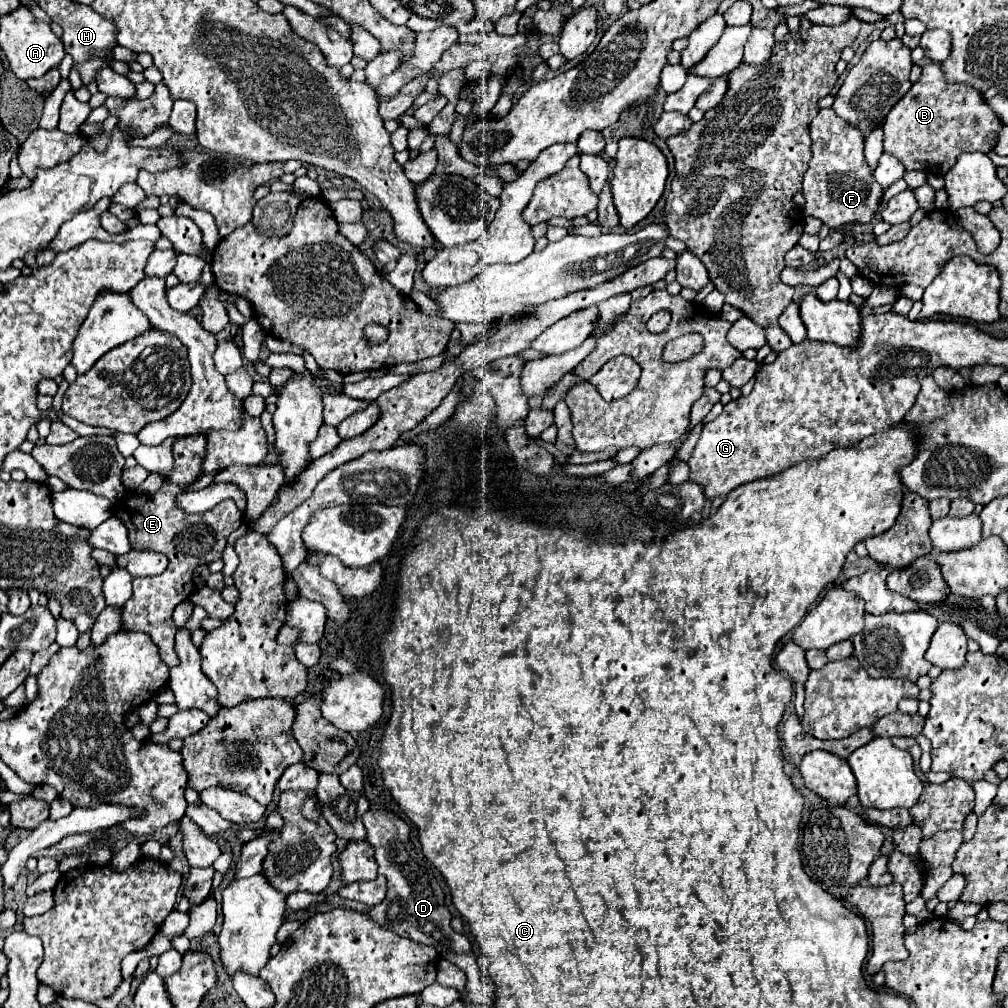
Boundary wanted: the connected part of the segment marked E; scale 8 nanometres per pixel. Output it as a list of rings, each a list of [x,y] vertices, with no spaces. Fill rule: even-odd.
[[[185,436],[179,438],[173,446],[175,468],[169,474],[163,474],[169,482],[153,496],[129,494],[115,506],[115,516],[123,520],[129,528],[129,540],[135,550],[153,550],[169,558],[169,566],[163,574],[151,578],[133,580],[133,596],[123,606],[123,630],[145,632],[159,646],[161,660],[173,668],[179,664],[175,652],[175,632],[177,624],[173,622],[173,608],[187,600],[194,590],[193,570],[199,564],[209,564],[223,558],[227,538],[245,522],[245,514],[235,506],[235,500],[223,500],[213,510],[203,514],[185,514],[175,506],[175,496],[187,492],[187,486],[201,476],[201,456],[205,454],[205,436]]]

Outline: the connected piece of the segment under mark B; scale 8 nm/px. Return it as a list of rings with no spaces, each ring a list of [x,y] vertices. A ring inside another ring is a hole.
[[[929,64],[923,68],[921,78],[911,86],[907,96],[903,96],[885,118],[883,148],[891,156],[897,156],[907,170],[947,174],[959,154],[977,150],[989,152],[989,148],[995,146],[999,128],[999,118],[975,88],[945,82],[941,64]]]

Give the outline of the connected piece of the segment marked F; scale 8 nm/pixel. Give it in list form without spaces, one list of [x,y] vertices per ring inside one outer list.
[[[831,108],[819,110],[809,126],[809,132],[813,140],[813,158],[809,162],[809,170],[803,176],[803,216],[819,218],[827,226],[869,222],[879,208],[883,190],[865,164],[861,132],[835,116]]]

